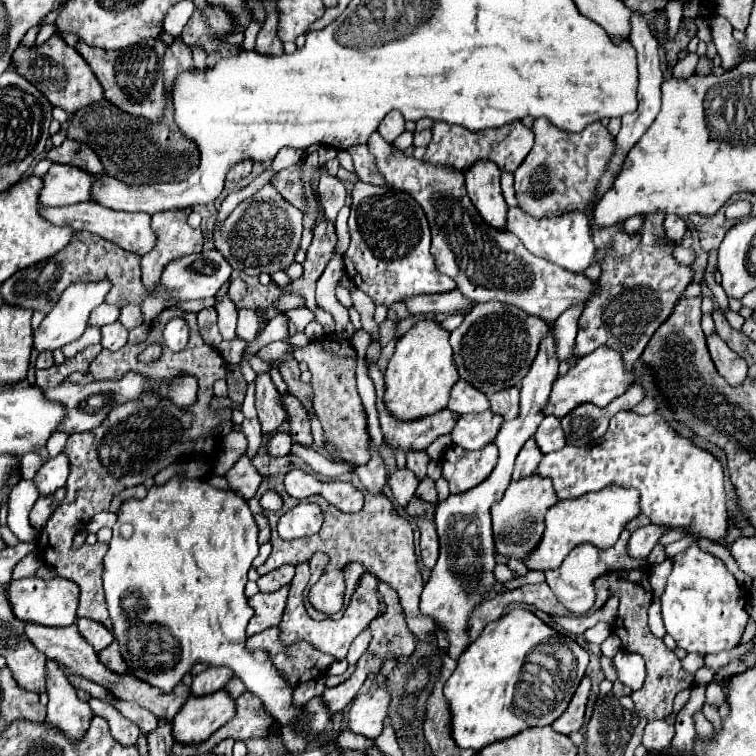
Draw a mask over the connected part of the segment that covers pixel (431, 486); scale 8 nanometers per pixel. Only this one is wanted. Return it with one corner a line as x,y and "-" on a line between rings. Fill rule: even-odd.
425,476
417,488
417,494
423,498
423,500
429,500
429,502
437,502
437,488
435,488
435,482

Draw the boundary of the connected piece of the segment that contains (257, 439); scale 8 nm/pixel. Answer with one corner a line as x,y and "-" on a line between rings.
245,418
241,427
248,441
245,454
251,459
262,446
261,425
257,418

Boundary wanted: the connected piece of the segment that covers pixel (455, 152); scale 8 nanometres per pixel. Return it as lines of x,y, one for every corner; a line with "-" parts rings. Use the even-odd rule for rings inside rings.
435,122
433,140
429,142
427,154
423,156
423,160
431,162
431,164
449,164
449,166
465,172
475,160
487,158
487,160
493,160
501,170
515,172
515,168
525,160
531,146
533,146
533,132
527,126
523,126
521,122
511,122
511,124
505,124
503,128
489,128
483,132
483,138
481,138
481,132
471,132
471,130
459,128
455,124

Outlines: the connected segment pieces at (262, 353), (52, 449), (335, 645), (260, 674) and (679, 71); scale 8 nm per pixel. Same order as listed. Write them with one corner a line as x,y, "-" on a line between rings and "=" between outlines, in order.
275,341
263,348
261,348
257,355
265,361
274,362
275,360
282,357
284,354
293,353
294,349
292,346
284,343
283,341
=
55,432
55,434
49,438
49,442
47,442
48,459
55,457
55,454
59,454
59,452
65,448
67,438
69,438
69,434
63,434
63,432
=
303,562
303,564
299,564
299,566
297,566
297,572
295,572
295,578
293,578
293,582
291,582
291,592
289,592
289,600
287,600
287,608
285,608
283,620
281,620
281,624
279,624
281,640
283,640
283,644
293,644
295,640
307,640
307,642
311,642
315,648
319,648
319,650
323,650
323,652
335,656
337,660
343,660
343,658
347,656
347,652
349,652
351,642
371,624
373,618
379,616
379,610
381,610
381,602
379,602
379,598
377,598
379,578
373,576
371,572
365,572
365,574
361,576
361,580
359,580
359,584
357,584
353,596
351,596
351,602
349,602
349,606
347,606
343,618
339,618
339,620
327,618
327,620
317,622
317,620
313,620
313,618
307,614
305,604
303,604
303,590
305,590
307,584
309,584
309,576
311,576
309,563
=
175,476
171,478
165,486
151,486
147,496
143,500
125,500
117,512
117,522
113,526
113,538
111,538
111,544
109,544
109,552
105,556
105,572
103,572
103,588
105,588
105,598
107,598
107,606
109,606
109,614
111,614
111,622
113,622
113,634
119,642
119,650
121,650
121,656
125,660
125,664
129,666
129,674
133,674
135,678
159,688
161,692
169,694
181,680
187,672
191,672
191,668
199,662
207,664
207,666
229,666
233,668
235,676
245,684
245,690
251,692
253,696
257,696
263,704
263,710
279,724
279,726
289,726
301,734
305,734
305,740
307,744
309,742
315,742
319,736
323,734
311,734
307,728
309,728
309,712
305,710
305,706
295,706
293,702
293,686
289,684
287,676
271,662
271,654
267,650
249,650
247,648
247,624
251,620
251,606
247,602
247,596
245,596
245,584
247,584
247,572
251,568
251,562
253,558
257,556
257,550
259,550
259,544
257,544
257,524
255,524
255,518
247,506
247,500
243,496
239,496
237,492
223,492
223,490
217,490
213,486
209,486
205,480
189,480
189,478
181,478
181,476
=
687,54
683,60
679,60
675,66
673,66
673,76
675,78
689,78
691,74
695,74
695,64
697,64
699,56
697,54

